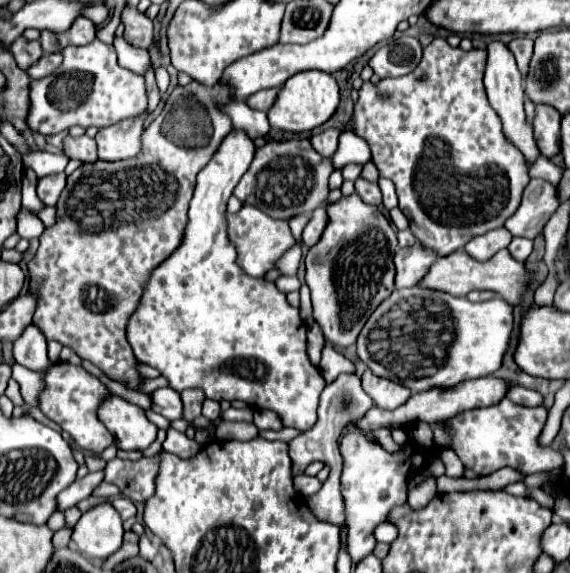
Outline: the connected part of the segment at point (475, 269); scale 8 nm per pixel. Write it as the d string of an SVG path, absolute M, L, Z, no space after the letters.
M463 248L439 258L429 272L425 274L425 278L419 282L421 288L429 288L429 290L439 290L439 292L447 292L451 296L467 296L471 290L493 290L497 292L503 300L507 300L511 306L517 306L521 302L521 294L525 290L527 284L527 272L525 266L521 262L517 262L509 250L501 250L497 252L491 260L487 262L477 262L475 258L471 258Z

